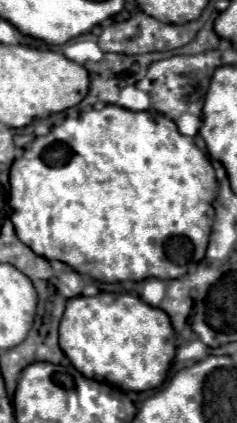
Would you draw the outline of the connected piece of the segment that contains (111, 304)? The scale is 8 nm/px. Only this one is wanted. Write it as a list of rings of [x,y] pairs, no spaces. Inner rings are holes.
[[[98,293],[94,297],[68,299],[59,325],[59,345],[84,377],[116,385],[122,391],[148,391],[161,387],[166,379],[176,353],[176,333],[166,311],[150,307],[140,297],[130,293]]]

